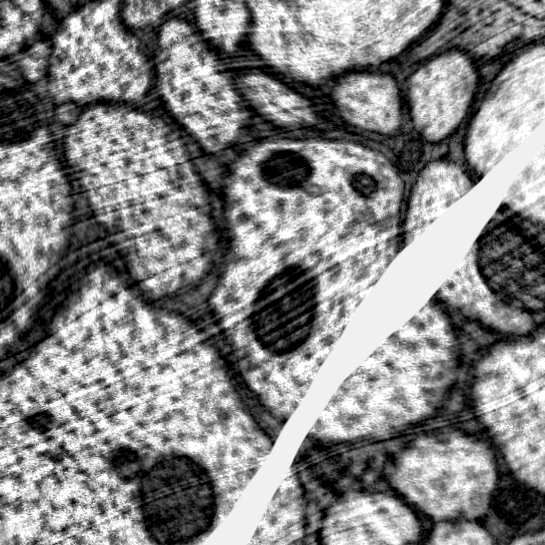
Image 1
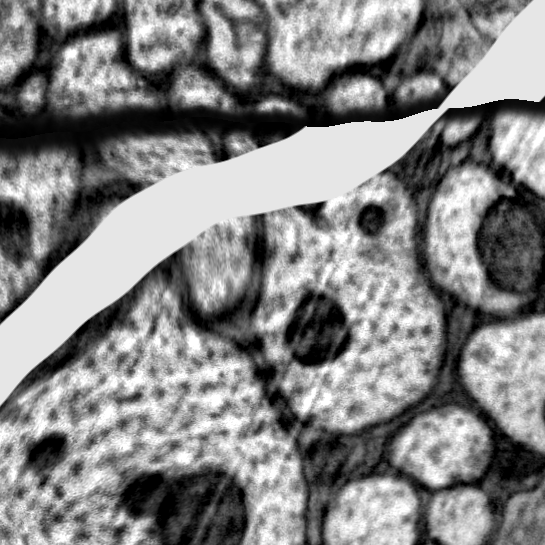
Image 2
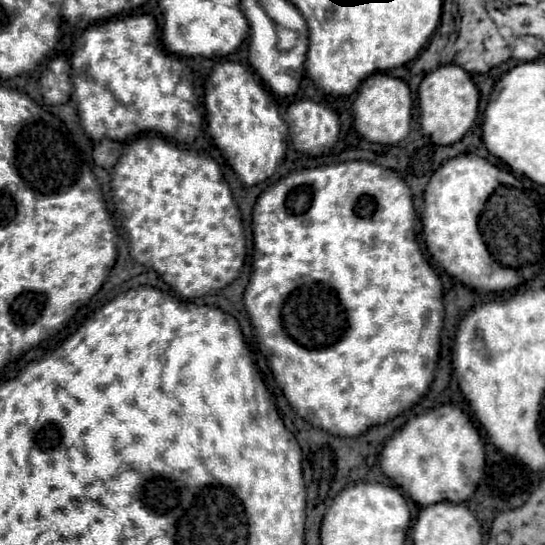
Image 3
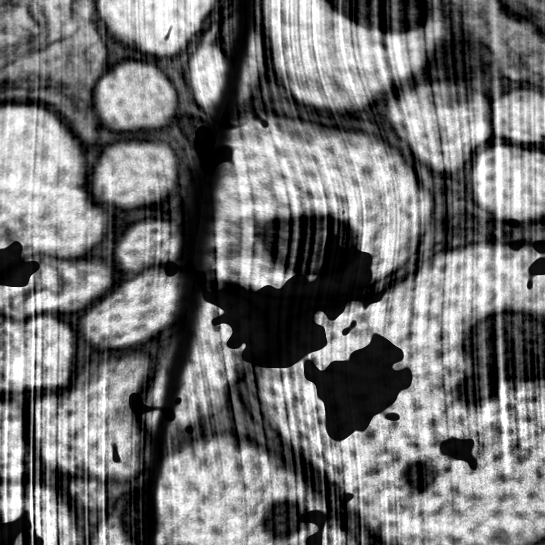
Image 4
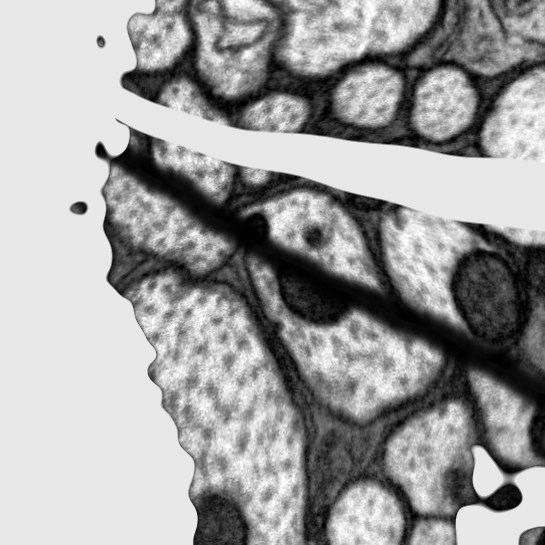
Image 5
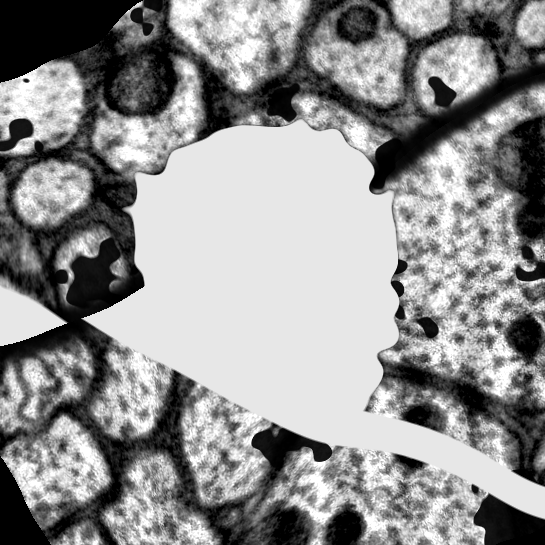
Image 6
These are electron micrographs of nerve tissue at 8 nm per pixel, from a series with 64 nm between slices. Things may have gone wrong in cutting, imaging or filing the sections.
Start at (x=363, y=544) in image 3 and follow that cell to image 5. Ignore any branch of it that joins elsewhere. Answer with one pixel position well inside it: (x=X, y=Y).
(x=365, y=533)

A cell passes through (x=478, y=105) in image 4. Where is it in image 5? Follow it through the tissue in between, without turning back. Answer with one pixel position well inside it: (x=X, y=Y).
(x=437, y=463)

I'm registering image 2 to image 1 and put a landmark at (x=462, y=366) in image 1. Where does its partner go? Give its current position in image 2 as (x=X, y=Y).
(x=449, y=348)

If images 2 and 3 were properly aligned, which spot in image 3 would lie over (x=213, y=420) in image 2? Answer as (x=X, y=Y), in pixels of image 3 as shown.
(x=202, y=402)

